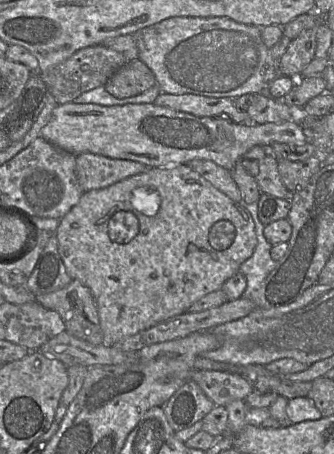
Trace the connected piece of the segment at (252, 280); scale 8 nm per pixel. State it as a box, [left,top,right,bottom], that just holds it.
[239,202,276,302]

